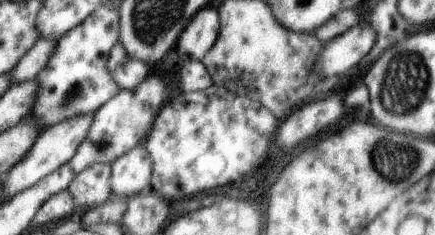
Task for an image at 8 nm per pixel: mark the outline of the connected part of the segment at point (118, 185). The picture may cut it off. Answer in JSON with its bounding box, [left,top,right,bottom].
[110,144,153,197]

